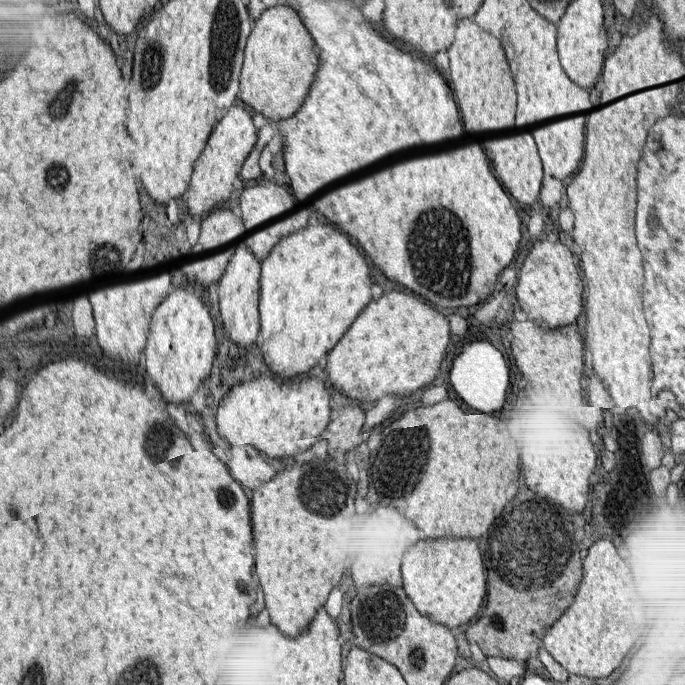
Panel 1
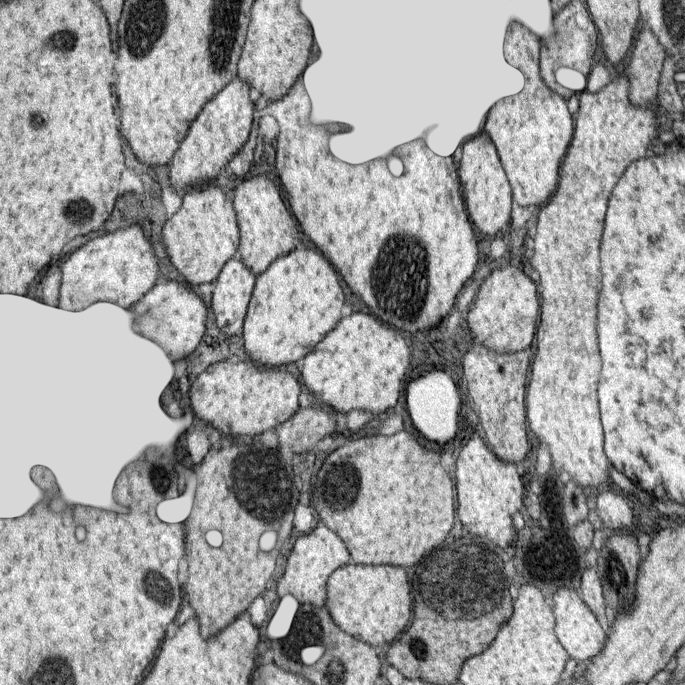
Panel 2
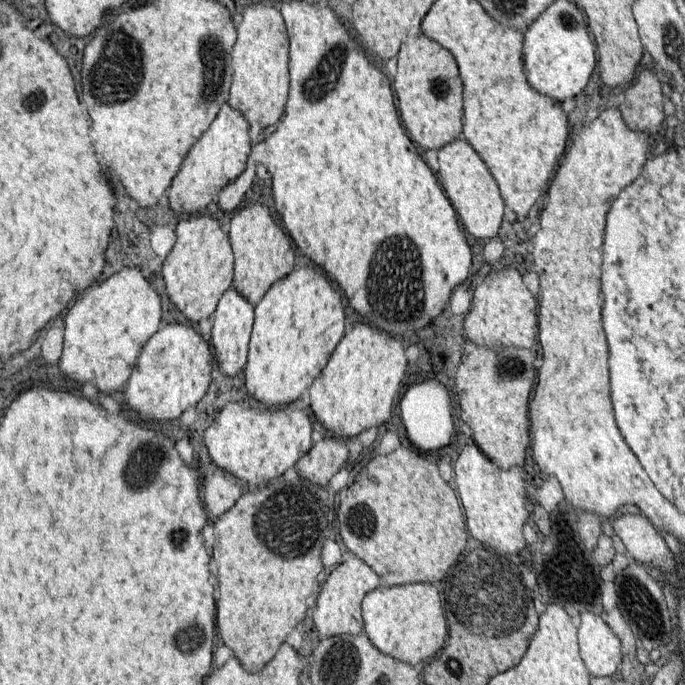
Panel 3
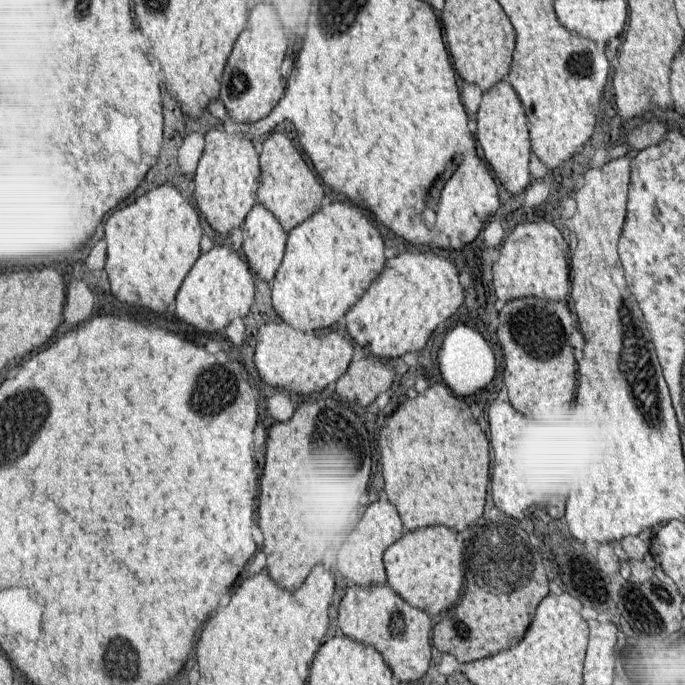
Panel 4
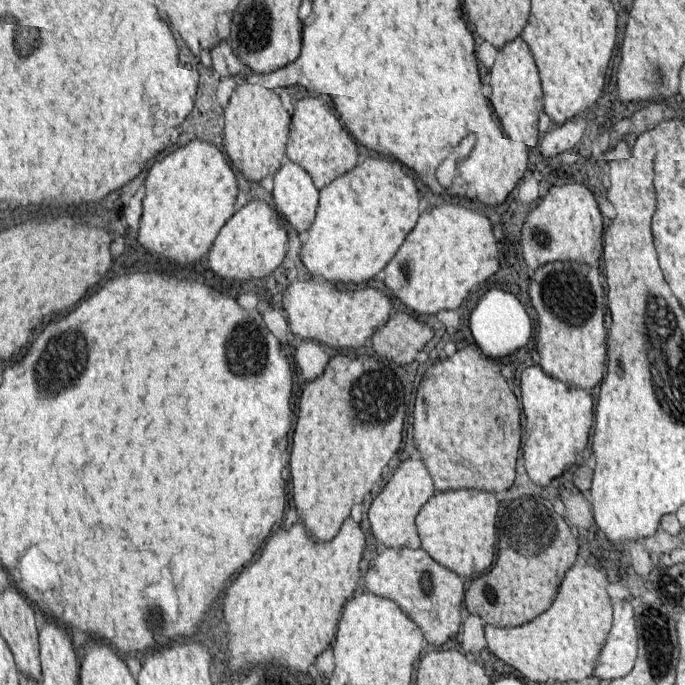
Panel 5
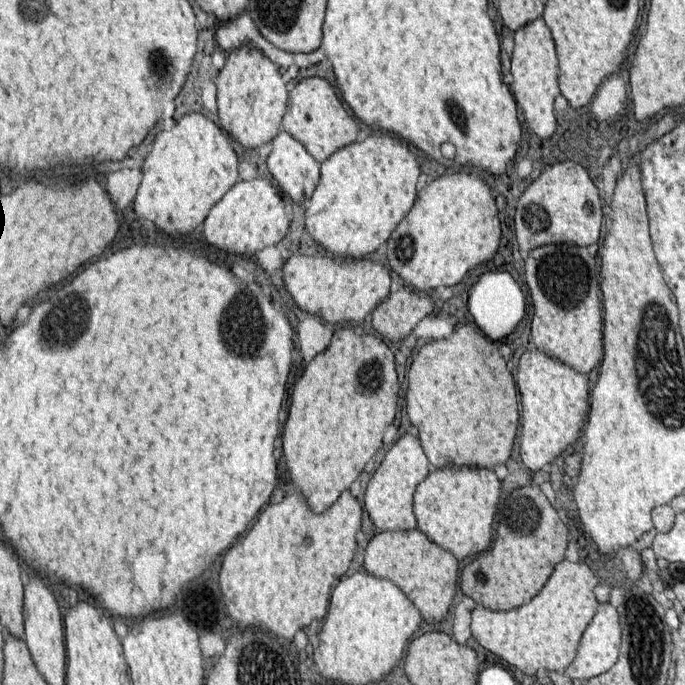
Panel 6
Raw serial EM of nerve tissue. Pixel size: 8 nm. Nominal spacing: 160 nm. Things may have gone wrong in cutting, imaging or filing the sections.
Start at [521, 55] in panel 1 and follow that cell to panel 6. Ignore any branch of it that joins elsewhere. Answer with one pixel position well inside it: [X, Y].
[591, 10]

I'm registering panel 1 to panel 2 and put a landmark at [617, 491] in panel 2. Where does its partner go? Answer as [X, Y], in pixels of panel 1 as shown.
[684, 441]

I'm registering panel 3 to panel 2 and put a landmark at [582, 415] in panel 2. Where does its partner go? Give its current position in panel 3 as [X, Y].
[597, 426]

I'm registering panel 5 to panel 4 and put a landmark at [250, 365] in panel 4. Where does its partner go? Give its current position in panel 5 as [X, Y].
[282, 337]

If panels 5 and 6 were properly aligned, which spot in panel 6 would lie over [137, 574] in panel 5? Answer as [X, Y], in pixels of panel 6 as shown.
[130, 562]

